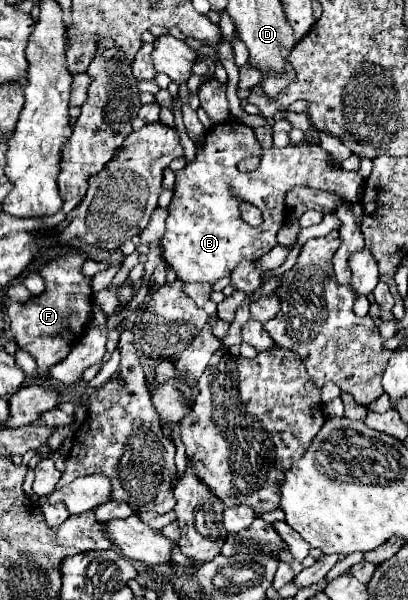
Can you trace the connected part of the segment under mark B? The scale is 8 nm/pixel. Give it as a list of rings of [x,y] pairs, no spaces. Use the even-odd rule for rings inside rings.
[[[227,120],[207,130],[203,144],[197,144],[197,158],[189,162],[183,170],[175,174],[175,192],[169,204],[169,216],[165,234],[161,240],[163,260],[175,270],[181,282],[217,282],[223,276],[229,276],[239,260],[259,260],[277,244],[277,230],[287,222],[287,204],[285,196],[295,186],[307,186],[315,190],[333,192],[347,202],[359,202],[363,196],[363,178],[359,172],[347,172],[341,168],[341,162],[323,150],[315,140],[303,140],[297,146],[285,146],[263,150],[253,130],[237,120]],[[249,156],[259,156],[259,168],[253,172],[239,172],[237,162]],[[239,202],[249,202],[257,206],[263,214],[263,224],[259,228],[249,226],[241,220]]]

